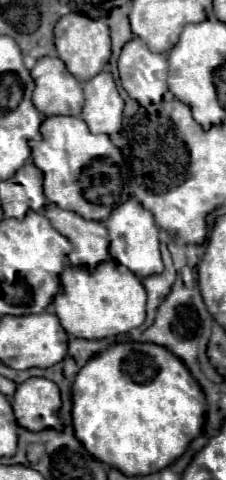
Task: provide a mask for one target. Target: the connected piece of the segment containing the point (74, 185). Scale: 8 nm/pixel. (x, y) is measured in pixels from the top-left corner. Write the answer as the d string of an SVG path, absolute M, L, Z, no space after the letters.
M74 116L46 118L40 126L42 140L30 140L30 148L34 164L44 174L44 196L48 202L56 204L58 208L72 210L86 220L106 220L122 202L122 180L118 165L126 164L126 160L118 146L118 142L122 142L120 132L122 128L114 134L92 134L86 122Z

